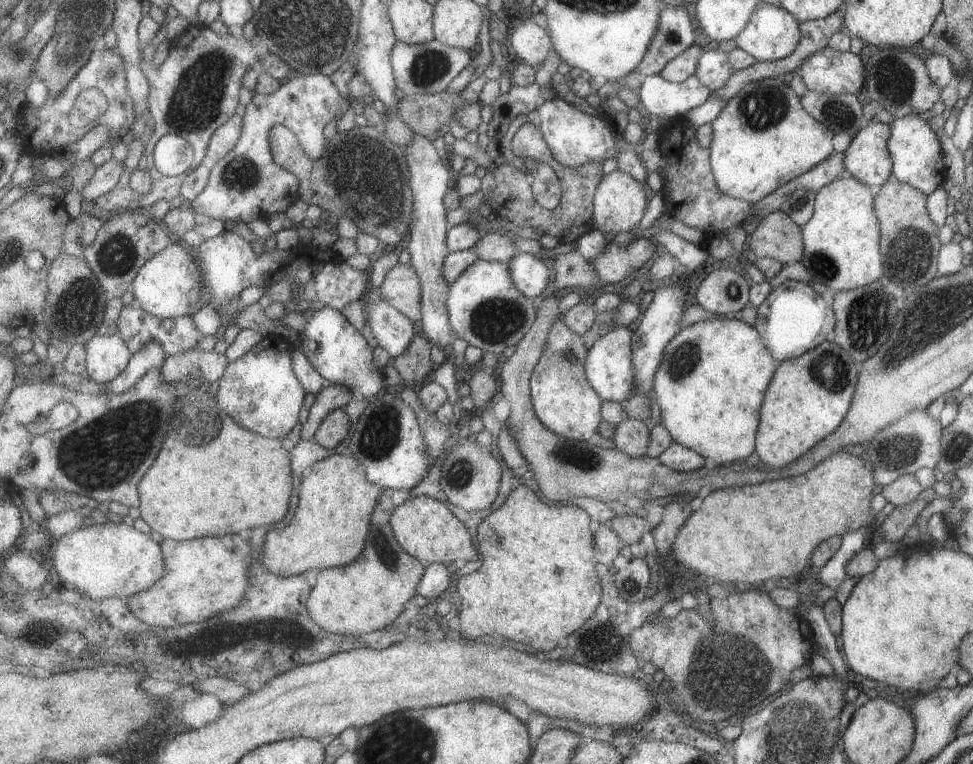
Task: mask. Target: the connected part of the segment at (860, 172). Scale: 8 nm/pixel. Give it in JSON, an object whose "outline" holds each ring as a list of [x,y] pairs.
{"outline":[[[871,120],[857,131],[843,152],[844,167],[854,179],[870,186],[881,186],[892,172],[887,150],[890,128],[887,123]]]}

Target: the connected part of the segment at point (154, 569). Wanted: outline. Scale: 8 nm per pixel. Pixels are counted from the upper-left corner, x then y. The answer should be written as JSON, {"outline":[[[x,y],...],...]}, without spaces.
{"outline":[[[107,520],[103,526],[89,521],[89,524],[86,524],[85,527],[81,527],[74,533],[71,533],[70,535],[62,535],[59,539],[53,540],[51,548],[53,548],[53,550],[50,552],[48,559],[52,570],[55,572],[57,585],[64,588],[79,589],[82,594],[85,593],[94,599],[105,600],[111,597],[119,596],[123,596],[123,598],[127,599],[127,596],[133,596],[137,593],[142,593],[143,591],[148,591],[150,588],[153,588],[153,586],[155,586],[155,584],[157,584],[161,578],[163,578],[163,574],[165,574],[165,558],[163,558],[163,548],[161,548],[161,544],[159,544],[159,542],[155,542],[155,540],[153,540],[149,534],[143,534],[143,532],[139,532],[137,528],[127,526],[127,524],[124,524],[120,521],[114,522],[113,520]]]}

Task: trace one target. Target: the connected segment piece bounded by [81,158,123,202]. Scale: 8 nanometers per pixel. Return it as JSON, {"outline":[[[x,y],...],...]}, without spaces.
{"outline":[[[109,159],[105,164],[97,167],[93,178],[81,190],[81,196],[96,201],[100,196],[111,192],[120,182],[123,174],[123,162]]]}

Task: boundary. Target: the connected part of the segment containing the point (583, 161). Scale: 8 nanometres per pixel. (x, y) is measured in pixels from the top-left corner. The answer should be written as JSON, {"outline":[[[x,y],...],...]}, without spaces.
{"outline":[[[557,97],[556,99],[547,101],[543,106],[537,108],[533,112],[530,112],[526,115],[518,116],[509,127],[505,138],[500,142],[500,147],[502,148],[502,154],[505,162],[508,164],[515,164],[517,162],[516,156],[514,154],[514,150],[511,150],[511,142],[513,142],[514,136],[517,134],[517,131],[520,130],[521,127],[524,126],[525,123],[533,123],[536,124],[544,133],[545,140],[549,143],[551,152],[553,156],[565,166],[579,168],[580,166],[589,164],[590,162],[603,162],[607,160],[607,158],[615,158],[619,164],[623,164],[623,172],[632,176],[635,180],[640,181],[641,184],[646,184],[646,176],[648,171],[645,170],[645,167],[641,164],[638,149],[639,147],[635,145],[629,145],[627,142],[627,146],[629,150],[621,151],[617,150],[617,146],[615,146],[615,142],[613,142],[613,134],[611,134],[611,130],[607,128],[607,123],[611,126],[611,120],[607,118],[607,116],[603,116],[603,114],[589,115],[585,114],[585,112],[581,112],[577,105],[567,102],[567,100],[563,100],[563,98]]]}

